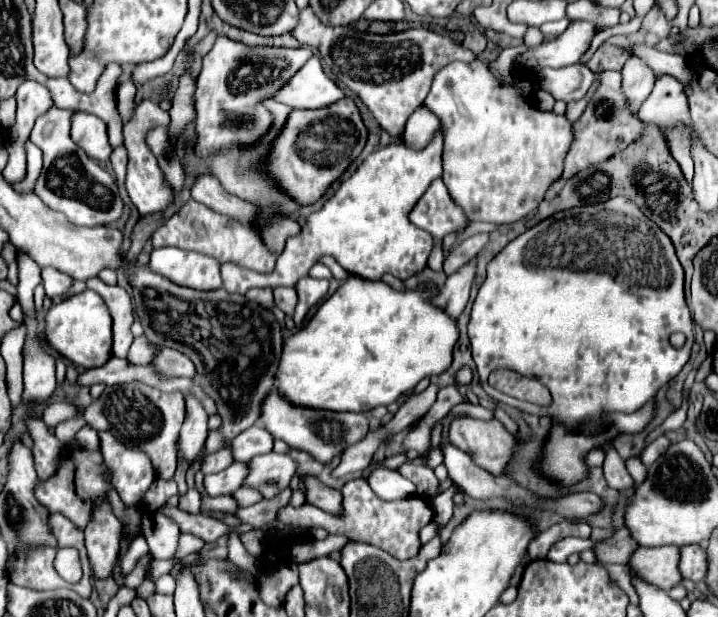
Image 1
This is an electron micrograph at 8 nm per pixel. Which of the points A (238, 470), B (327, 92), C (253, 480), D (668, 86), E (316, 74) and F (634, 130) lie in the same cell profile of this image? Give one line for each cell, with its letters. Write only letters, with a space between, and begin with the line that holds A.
A
B E
C
D
F

